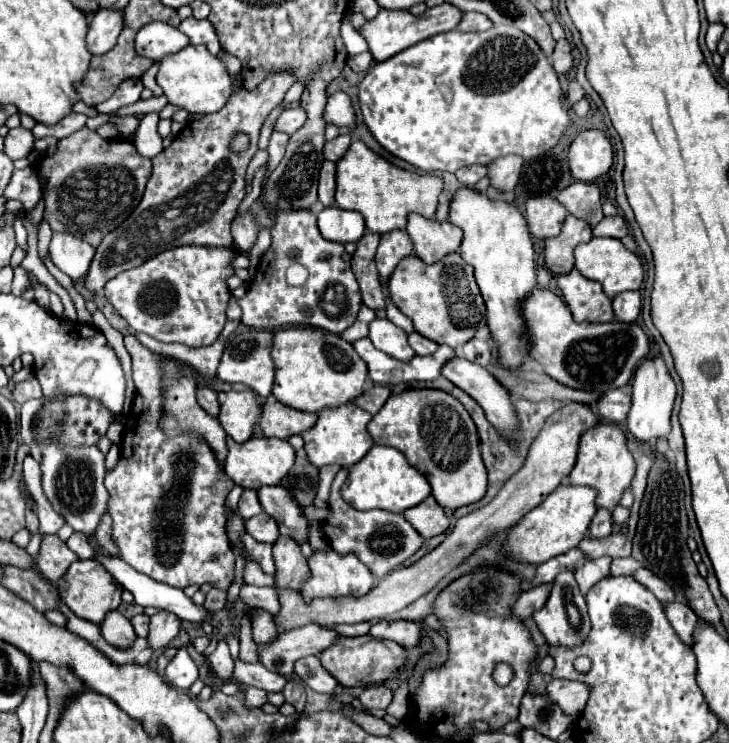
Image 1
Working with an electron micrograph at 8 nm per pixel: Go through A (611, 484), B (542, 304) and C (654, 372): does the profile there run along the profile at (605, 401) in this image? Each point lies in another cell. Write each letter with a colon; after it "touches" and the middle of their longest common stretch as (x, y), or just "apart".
A: touches (611, 422)
B: touches (608, 390)
C: touches (629, 409)

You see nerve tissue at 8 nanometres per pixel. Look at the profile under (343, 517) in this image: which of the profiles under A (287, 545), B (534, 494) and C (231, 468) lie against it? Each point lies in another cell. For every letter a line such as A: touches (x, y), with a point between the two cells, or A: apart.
A: apart
B: touches (388, 574)
C: apart

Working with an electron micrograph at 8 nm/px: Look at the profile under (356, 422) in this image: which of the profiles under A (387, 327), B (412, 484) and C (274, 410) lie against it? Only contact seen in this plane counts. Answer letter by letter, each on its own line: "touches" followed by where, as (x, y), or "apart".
A: apart
B: touches (361, 457)
C: touches (313, 425)

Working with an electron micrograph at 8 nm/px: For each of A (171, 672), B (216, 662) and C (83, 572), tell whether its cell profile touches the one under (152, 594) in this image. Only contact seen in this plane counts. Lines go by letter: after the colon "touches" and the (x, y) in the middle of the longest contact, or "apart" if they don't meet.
A: apart
B: apart
C: touches (108, 572)

